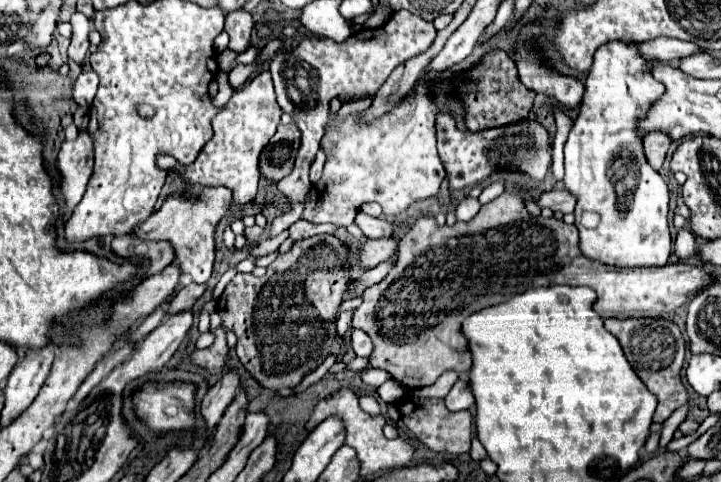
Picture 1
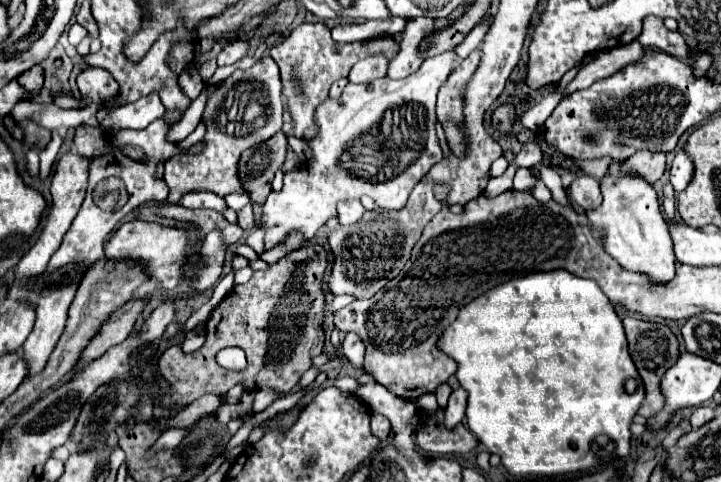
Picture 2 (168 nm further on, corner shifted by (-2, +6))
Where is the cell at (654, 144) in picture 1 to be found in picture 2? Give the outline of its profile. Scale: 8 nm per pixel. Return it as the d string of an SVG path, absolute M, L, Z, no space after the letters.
M636 152L630 160L626 160L624 164L624 174L628 172L630 176L640 176L642 180L654 184L666 168L666 156L662 152Z

